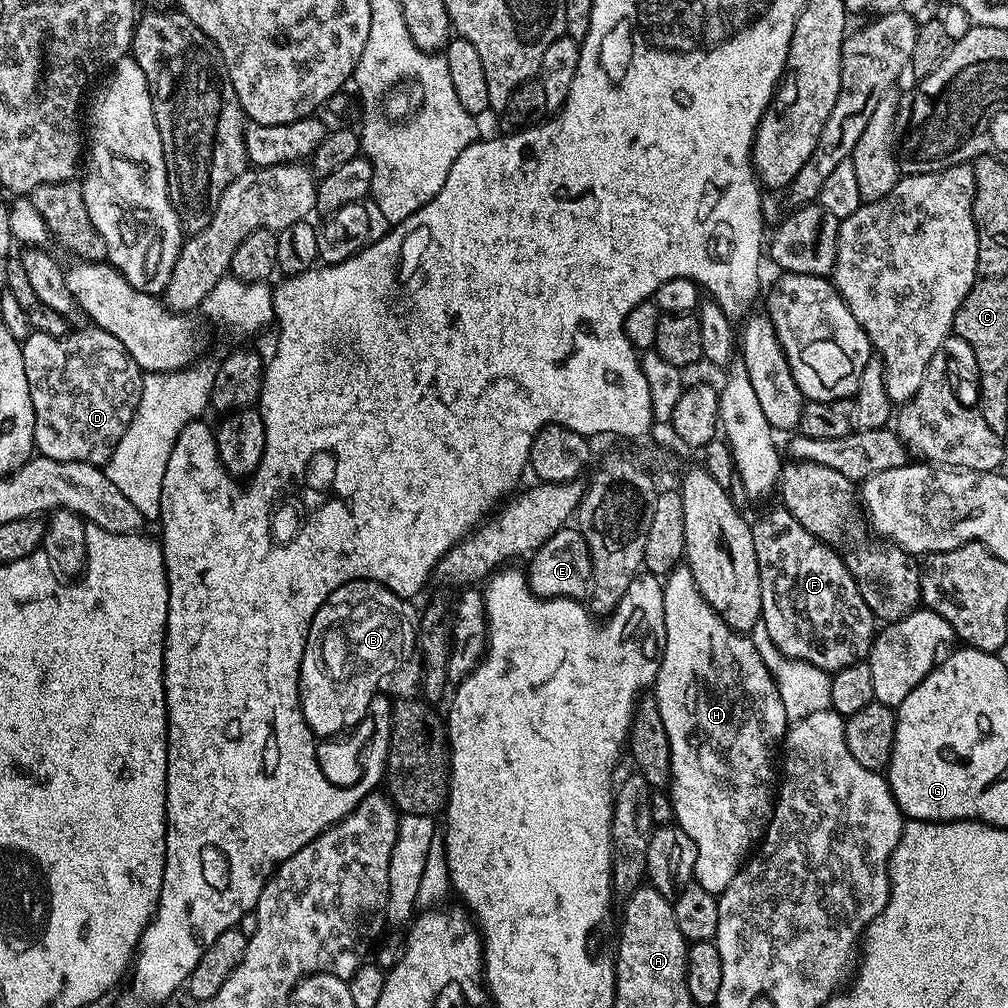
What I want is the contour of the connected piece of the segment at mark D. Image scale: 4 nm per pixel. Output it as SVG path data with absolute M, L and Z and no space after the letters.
M87 327L62 336L32 331L22 342L22 362L34 406L35 451L62 462L104 466L134 418L142 373L114 334Z

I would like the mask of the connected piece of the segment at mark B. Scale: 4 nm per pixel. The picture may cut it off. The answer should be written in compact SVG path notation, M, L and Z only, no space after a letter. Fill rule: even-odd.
M353 582L344 585L343 588L336 588L326 598L326 602L322 602L322 606L314 614L312 625L308 631L308 648L310 655L305 654L300 663L300 709L302 714L307 718L307 726L304 732L308 732L308 744L312 744L312 760L316 763L316 772L320 772L324 784L328 784L328 788L340 788L340 792L348 792L348 788L356 788L356 784L360 784L360 780L364 780L366 770L368 768L368 755L372 752L372 743L376 741L376 722L366 722L360 724L353 730L349 736L332 736L335 732L340 732L343 728L352 728L364 715L368 712L368 703L375 698L379 692L385 692L391 698L412 698L417 695L420 686L420 673L422 671L420 646L418 643L418 608L412 604L411 599L394 594L390 589L385 588L382 584L375 582ZM312 704L322 711L317 716L312 716Z

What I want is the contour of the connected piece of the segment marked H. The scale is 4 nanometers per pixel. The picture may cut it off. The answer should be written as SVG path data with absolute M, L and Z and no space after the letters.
M688 567L673 568L663 577L662 587L666 638L660 653L660 669L654 681L654 695L658 714L662 714L662 726L666 726L666 738L670 738L673 814L675 823L696 847L695 883L700 884L702 890L719 894L740 873L772 818L778 795L778 749L790 721L786 718L770 670L766 670L762 658L758 658L751 635L736 632L722 622L706 598L702 598L694 574L690 574Z

